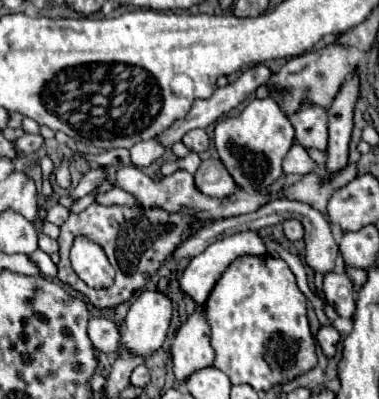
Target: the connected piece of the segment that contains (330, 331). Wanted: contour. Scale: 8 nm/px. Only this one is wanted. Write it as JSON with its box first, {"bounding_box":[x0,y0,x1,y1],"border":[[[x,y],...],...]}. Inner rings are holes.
{"bounding_box":[317,326,341,358],"border":[[[321,326],[321,328],[319,328],[319,332],[317,332],[317,342],[319,342],[319,346],[321,346],[321,350],[323,350],[323,354],[325,354],[327,358],[331,358],[331,356],[335,354],[339,338],[341,338],[341,336],[339,336],[339,332],[337,332],[335,326]]]}

